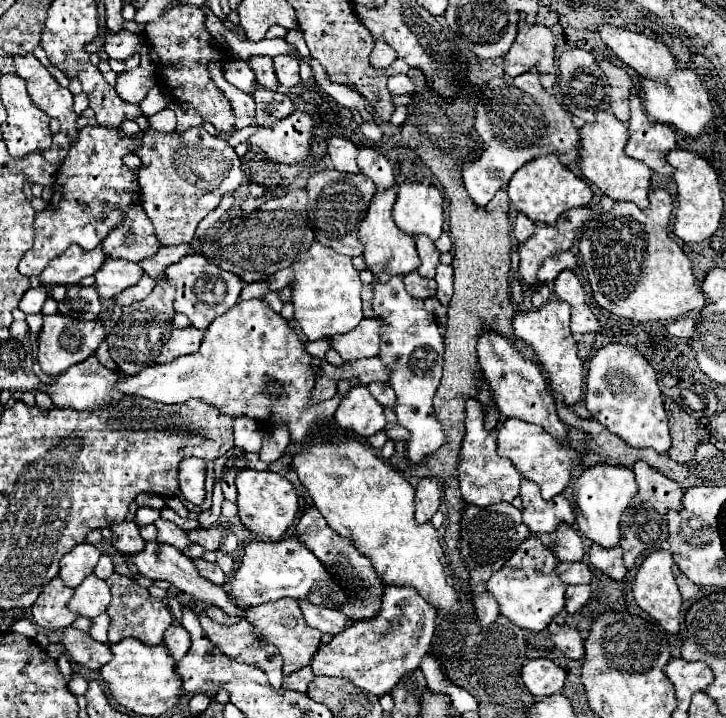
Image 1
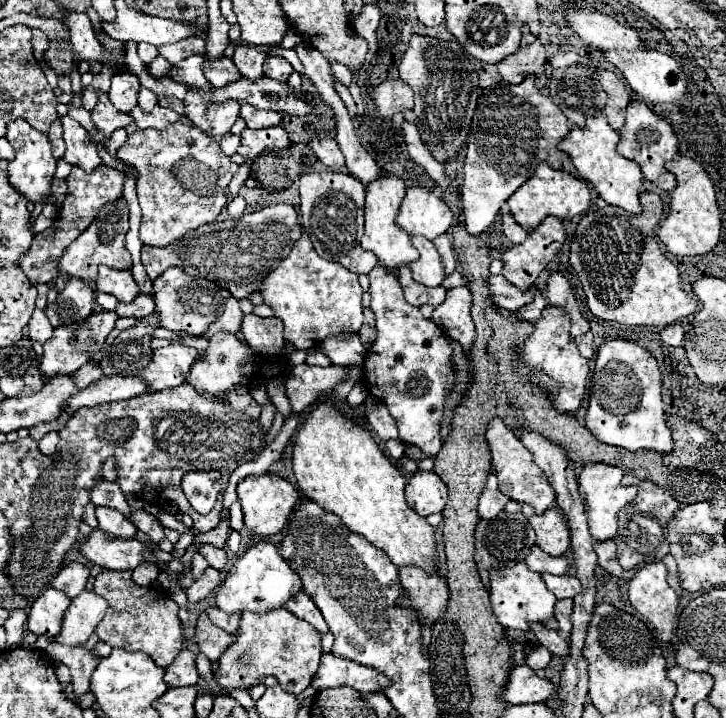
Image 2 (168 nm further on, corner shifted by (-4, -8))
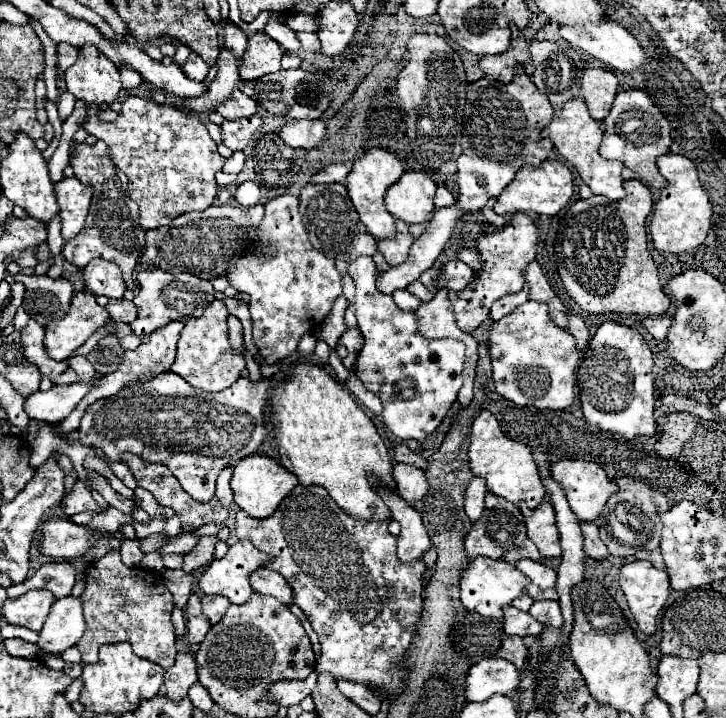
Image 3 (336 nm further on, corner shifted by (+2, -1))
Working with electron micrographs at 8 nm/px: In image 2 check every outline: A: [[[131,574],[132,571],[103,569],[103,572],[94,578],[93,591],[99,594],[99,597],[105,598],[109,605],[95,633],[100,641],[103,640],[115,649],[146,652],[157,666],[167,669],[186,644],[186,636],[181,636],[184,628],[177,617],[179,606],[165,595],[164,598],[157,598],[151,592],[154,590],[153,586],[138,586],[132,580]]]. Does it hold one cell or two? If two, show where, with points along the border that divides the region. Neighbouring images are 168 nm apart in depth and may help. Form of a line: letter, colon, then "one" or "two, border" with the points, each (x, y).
A: one

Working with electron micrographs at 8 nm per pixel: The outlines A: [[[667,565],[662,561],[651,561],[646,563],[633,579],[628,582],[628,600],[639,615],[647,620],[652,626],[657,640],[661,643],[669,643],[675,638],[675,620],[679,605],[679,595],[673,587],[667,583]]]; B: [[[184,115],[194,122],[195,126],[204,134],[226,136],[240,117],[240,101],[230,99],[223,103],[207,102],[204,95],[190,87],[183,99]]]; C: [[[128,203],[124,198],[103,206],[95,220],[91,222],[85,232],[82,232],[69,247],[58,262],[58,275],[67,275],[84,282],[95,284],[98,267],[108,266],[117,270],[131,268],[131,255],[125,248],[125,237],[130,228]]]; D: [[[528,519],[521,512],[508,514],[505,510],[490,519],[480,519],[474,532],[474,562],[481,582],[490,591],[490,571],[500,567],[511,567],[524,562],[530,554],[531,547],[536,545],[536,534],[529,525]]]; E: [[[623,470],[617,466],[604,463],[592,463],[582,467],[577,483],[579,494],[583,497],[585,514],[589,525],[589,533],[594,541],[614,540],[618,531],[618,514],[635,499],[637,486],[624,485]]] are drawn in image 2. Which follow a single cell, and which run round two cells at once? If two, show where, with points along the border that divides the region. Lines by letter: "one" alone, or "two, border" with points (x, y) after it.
A: one
B: one
C: one
D: one
E: one

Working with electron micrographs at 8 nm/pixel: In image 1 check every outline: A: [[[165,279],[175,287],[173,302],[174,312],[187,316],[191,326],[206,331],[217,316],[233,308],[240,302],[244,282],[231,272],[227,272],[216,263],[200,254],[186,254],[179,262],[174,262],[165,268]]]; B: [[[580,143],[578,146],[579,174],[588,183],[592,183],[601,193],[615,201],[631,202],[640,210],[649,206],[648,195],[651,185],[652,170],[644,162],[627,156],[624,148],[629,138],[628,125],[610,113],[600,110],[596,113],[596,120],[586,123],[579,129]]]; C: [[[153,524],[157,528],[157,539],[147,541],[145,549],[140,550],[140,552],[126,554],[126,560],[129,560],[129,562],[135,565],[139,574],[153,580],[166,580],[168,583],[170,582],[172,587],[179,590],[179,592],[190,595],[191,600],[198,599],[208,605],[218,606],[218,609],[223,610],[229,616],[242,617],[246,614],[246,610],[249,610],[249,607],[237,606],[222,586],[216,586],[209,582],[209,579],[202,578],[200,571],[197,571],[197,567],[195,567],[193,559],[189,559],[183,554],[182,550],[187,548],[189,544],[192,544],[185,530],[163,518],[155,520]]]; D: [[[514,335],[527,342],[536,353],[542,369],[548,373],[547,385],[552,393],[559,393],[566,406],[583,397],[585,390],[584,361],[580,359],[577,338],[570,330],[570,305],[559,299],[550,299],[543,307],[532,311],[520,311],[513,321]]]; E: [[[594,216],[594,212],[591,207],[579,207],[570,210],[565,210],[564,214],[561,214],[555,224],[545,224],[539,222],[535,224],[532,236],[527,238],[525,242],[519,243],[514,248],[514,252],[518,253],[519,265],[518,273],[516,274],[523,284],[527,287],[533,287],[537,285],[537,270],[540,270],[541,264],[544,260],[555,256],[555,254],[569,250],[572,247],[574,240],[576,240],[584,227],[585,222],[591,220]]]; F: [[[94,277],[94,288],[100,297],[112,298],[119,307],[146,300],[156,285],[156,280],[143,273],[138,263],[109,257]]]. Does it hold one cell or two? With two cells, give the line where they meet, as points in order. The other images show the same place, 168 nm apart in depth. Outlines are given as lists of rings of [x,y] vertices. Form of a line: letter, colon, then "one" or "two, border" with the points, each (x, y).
A: one
B: one
C: two, border (156, 540), (161, 543), (174, 545), (181, 551)
D: one
E: one
F: two, border (144, 273), (135, 285), (127, 287), (112, 298)

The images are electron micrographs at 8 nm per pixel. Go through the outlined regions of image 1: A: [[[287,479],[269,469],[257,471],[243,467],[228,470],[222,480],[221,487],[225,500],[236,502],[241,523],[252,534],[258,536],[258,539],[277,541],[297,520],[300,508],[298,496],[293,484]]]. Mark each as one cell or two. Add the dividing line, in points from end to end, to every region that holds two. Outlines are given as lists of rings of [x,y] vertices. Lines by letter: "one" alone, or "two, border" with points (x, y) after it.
A: two, border (238, 469), (233, 480), (237, 493), (236, 501)

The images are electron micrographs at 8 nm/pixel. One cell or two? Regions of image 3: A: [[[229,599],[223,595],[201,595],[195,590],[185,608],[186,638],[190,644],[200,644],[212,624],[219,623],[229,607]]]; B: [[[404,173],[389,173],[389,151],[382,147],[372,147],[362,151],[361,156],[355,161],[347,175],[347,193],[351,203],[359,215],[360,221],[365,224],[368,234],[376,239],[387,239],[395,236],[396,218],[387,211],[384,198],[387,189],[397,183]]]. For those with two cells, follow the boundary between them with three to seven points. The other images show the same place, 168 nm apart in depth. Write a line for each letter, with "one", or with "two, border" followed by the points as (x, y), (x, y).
A: two, border (201, 595), (199, 603), (202, 612), (211, 624)
B: one

